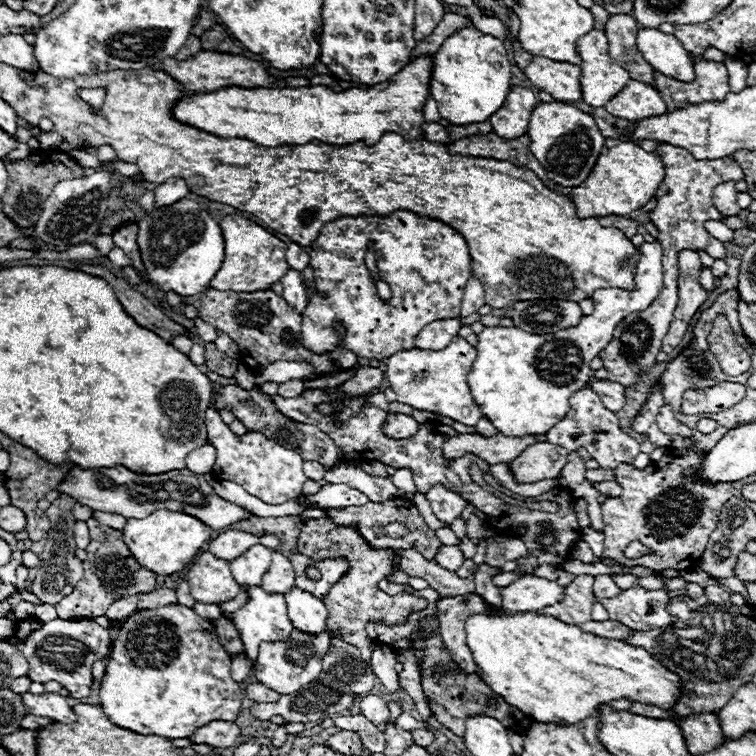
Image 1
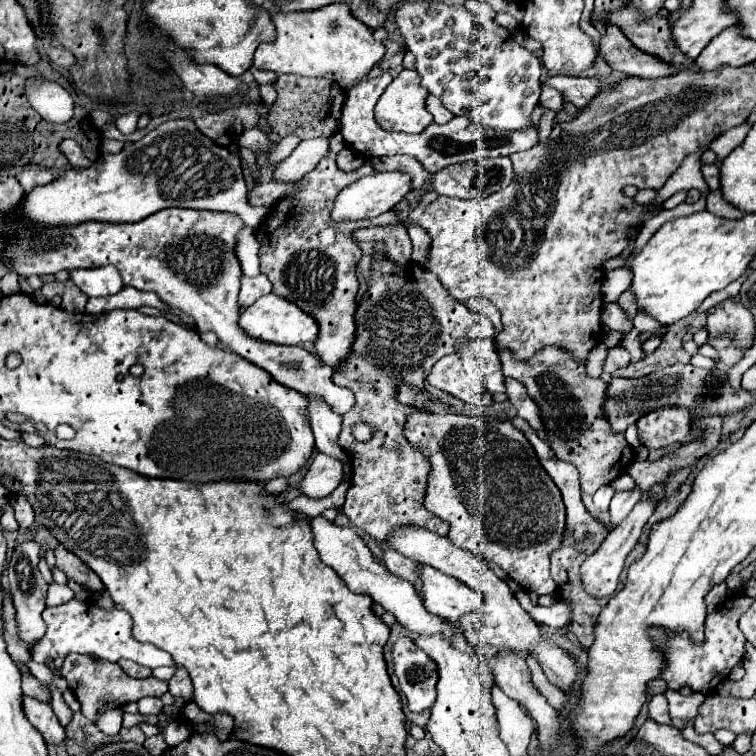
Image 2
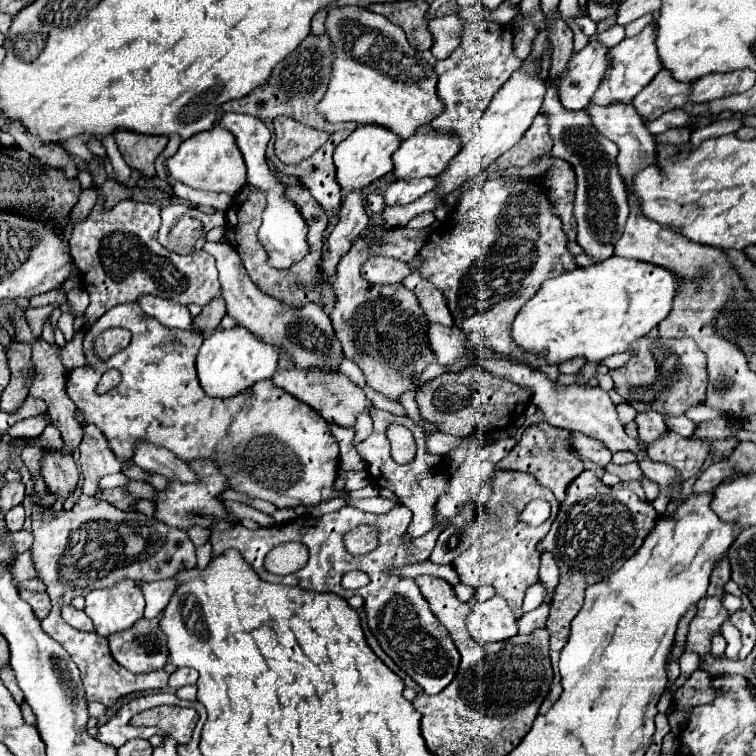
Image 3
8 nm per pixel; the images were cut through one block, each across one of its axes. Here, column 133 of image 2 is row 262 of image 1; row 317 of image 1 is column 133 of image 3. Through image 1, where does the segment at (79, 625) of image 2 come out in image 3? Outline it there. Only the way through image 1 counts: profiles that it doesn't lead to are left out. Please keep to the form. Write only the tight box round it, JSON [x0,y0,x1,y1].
[84,580,144,638]

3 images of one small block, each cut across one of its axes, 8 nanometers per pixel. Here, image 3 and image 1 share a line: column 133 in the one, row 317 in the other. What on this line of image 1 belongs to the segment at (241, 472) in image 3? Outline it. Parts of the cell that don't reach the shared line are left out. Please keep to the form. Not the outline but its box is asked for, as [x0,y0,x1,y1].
[302,210,472,360]

